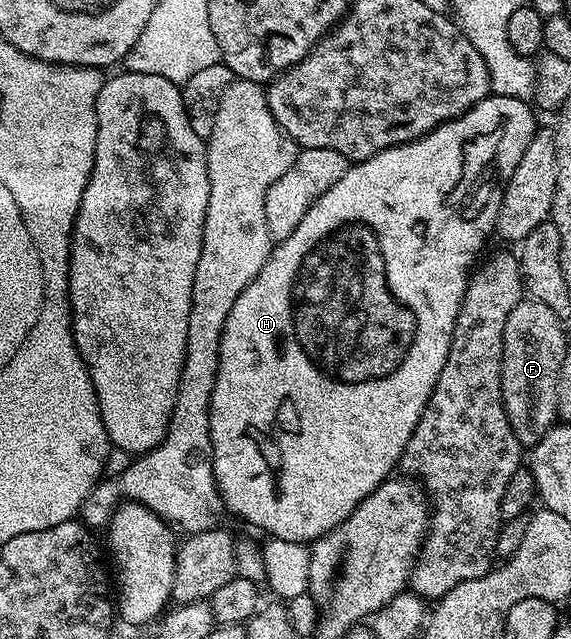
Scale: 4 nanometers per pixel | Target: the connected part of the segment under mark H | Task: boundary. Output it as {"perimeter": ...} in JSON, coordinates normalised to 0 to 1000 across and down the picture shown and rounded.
{"perimeter":[[[858,149],[832,161],[832,167],[811,180],[776,192],[734,218],[664,236],[641,252],[613,257],[601,280],[545,318],[524,355],[473,390],[461,424],[454,424],[419,468],[412,468],[412,480],[405,480],[405,493],[398,493],[384,543],[384,581],[377,612],[370,618],[366,667],[373,742],[399,801],[403,797],[412,808],[459,828],[471,840],[510,850],[546,850],[594,825],[594,818],[601,818],[601,812],[608,812],[608,806],[615,806],[615,800],[622,800],[622,793],[629,793],[629,787],[636,787],[657,762],[681,751],[697,732],[713,687],[720,687],[755,624],[755,612],[769,593],[769,581],[776,581],[776,568],[783,568],[797,499],[804,493],[814,452],[821,448],[825,423],[837,407],[835,394],[848,387],[856,369],[865,369],[884,290],[944,200],[944,191],[933,185],[926,167],[926,158]]]}

